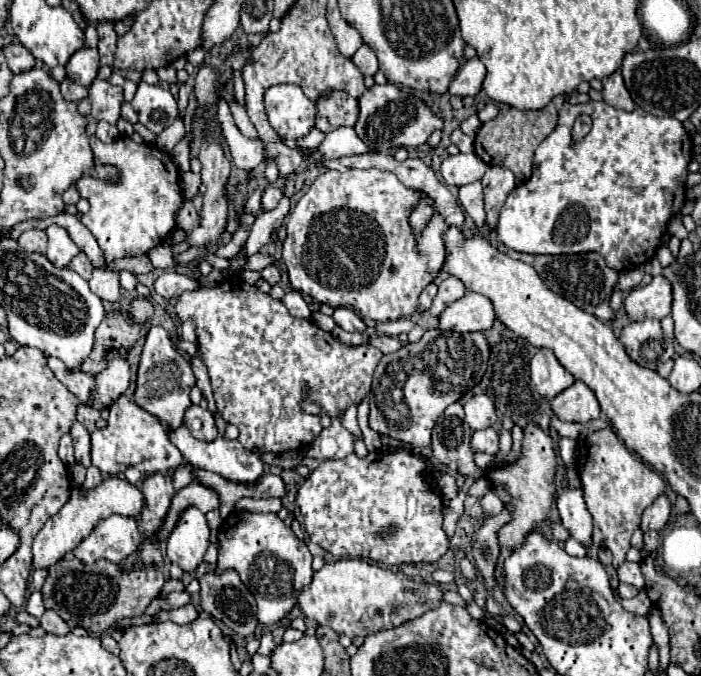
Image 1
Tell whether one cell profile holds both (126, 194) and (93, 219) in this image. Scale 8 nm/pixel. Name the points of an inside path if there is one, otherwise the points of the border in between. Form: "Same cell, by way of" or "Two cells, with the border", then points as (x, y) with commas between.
Same cell, by way of (111, 208)

